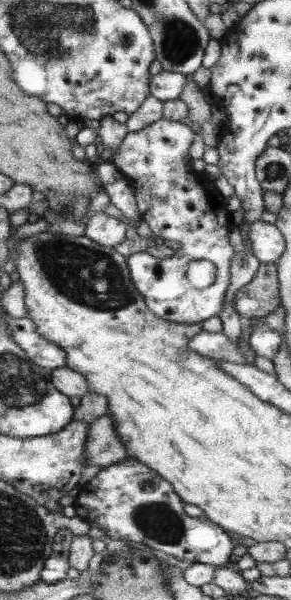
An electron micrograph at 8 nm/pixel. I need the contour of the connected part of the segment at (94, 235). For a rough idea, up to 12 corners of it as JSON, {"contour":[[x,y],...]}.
{"contour":[[102,210],[89,217],[84,235],[114,248],[125,239],[123,221]]}

